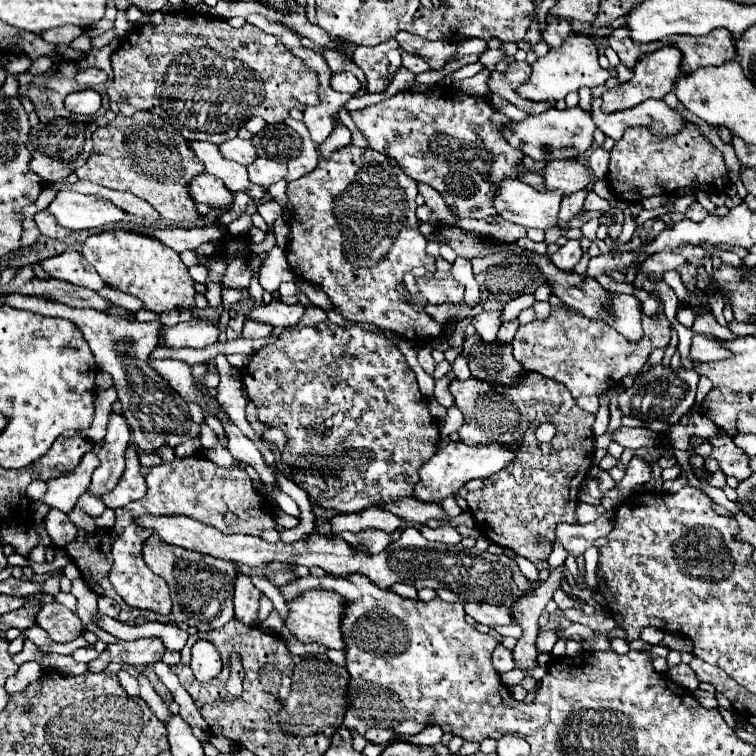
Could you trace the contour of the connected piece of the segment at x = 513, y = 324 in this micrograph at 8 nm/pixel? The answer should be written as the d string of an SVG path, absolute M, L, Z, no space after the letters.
M513 319L513 321L505 321L497 333L497 339L499 341L511 341L515 331L519 329L519 319Z

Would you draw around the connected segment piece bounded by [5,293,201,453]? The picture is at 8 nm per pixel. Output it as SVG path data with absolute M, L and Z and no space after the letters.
M11 295L5 297L5 303L15 309L29 309L39 315L47 317L65 317L71 323L75 323L85 341L89 343L97 367L111 373L113 385L117 389L117 399L123 405L123 415L131 427L131 435L139 451L157 451L161 447L177 447L179 443L185 443L187 439L199 439L199 425L191 421L189 407L185 407L185 399L181 399L153 369L145 365L147 355L157 347L157 327L161 323L129 323L123 319L109 319L109 315L95 311L95 309L71 309L69 305L45 301L45 299L33 299L27 295Z

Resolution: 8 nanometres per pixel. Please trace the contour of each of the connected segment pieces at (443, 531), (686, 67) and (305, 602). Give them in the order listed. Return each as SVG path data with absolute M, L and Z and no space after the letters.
M423 527L421 529L421 535L425 539L431 539L431 541L439 541L439 543L445 543L445 545L457 545L461 541L461 535L455 527L441 527L441 529L429 529L429 527Z
M715 29L709 35L695 39L695 43L679 45L679 49L683 53L681 63L683 73L693 73L699 67L721 65L735 59L733 35L725 29Z
M305 591L297 599L287 601L289 615L285 619L291 635L301 643L319 643L329 649L345 649L341 637L341 615L345 609L345 601L341 595L333 591Z

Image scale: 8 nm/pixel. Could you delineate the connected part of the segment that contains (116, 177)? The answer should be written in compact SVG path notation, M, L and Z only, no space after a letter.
M139 111L131 117L115 115L115 119L105 127L97 127L93 133L93 153L85 165L75 171L79 181L91 181L107 189L131 191L153 205L167 225L175 227L201 217L189 195L189 179L197 177L197 173L205 173L205 167L201 167L193 151L189 151L189 141L151 111Z

